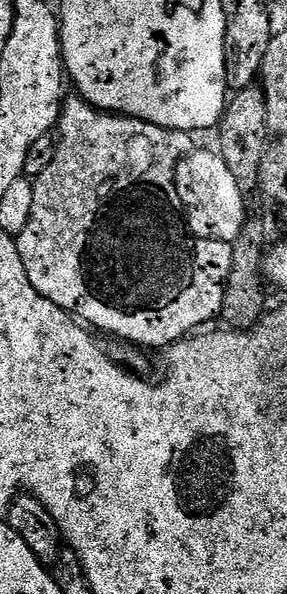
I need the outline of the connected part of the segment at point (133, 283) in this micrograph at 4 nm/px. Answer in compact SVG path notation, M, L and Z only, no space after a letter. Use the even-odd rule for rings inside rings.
M68 97L60 112L60 148L55 148L53 161L48 168L34 179L34 209L26 229L18 236L16 244L18 253L22 253L22 265L26 265L26 277L30 277L30 285L42 293L54 305L71 313L77 320L83 321L89 328L97 327L100 331L109 331L117 335L117 340L130 345L137 345L142 349L161 347L167 349L173 343L191 336L203 323L219 316L224 309L224 288L228 285L228 278L232 269L231 243L219 243L213 239L197 238L188 232L188 223L180 212L182 192L178 186L178 168L180 160L193 150L193 136L186 131L171 131L153 123L145 123L143 119L134 119L119 113L97 111L92 104L79 97Z

